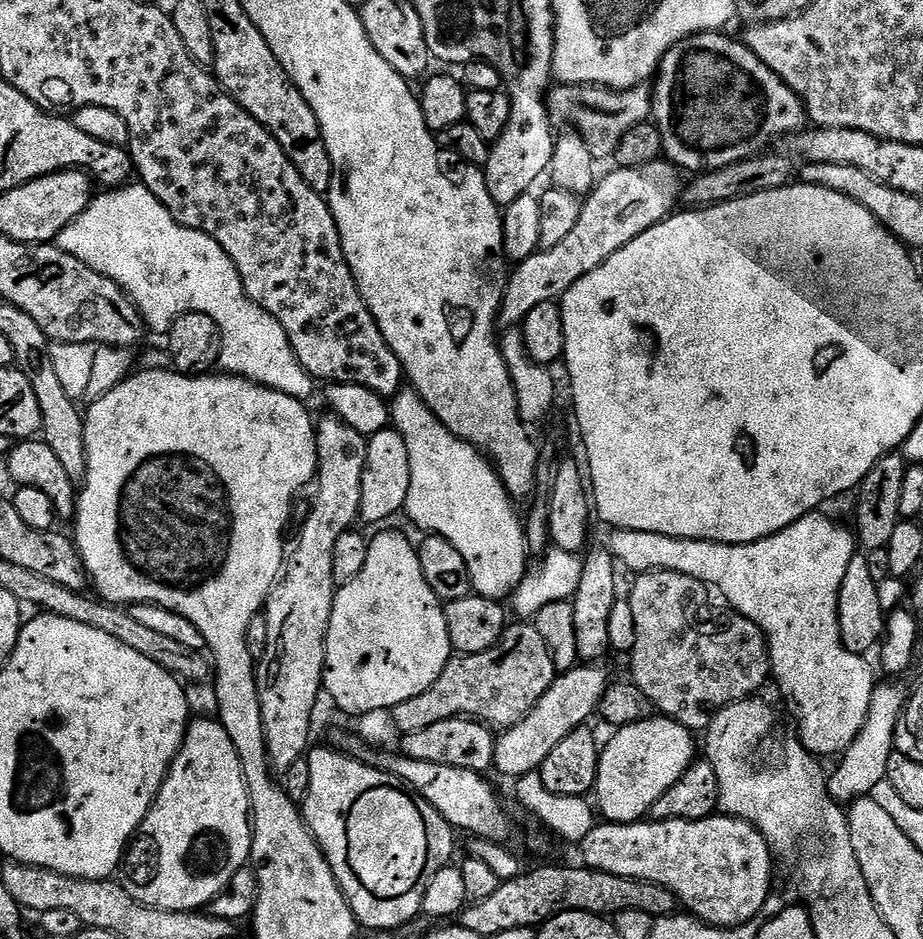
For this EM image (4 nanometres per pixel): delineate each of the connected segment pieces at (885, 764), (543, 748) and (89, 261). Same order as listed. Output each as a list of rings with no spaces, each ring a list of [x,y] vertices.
[[[877,683],[874,694],[870,698],[870,710],[866,714],[866,722],[862,730],[858,730],[858,738],[839,757],[840,765],[836,773],[831,773],[828,780],[828,795],[836,802],[851,802],[868,798],[878,782],[888,779],[890,758],[896,747],[896,727],[900,715],[904,713],[906,692],[896,684]]]
[[[585,663],[580,668],[572,668],[569,672],[561,671],[555,682],[542,694],[540,701],[522,718],[522,722],[513,728],[503,729],[496,736],[496,749],[494,750],[494,768],[504,776],[519,778],[528,772],[537,771],[550,750],[566,738],[566,734],[574,734],[574,730],[585,727],[591,716],[597,715],[602,698],[606,694],[610,683],[608,672],[603,666],[595,663]]]
[[[139,182],[103,194],[105,196],[97,195],[85,212],[78,214],[70,226],[59,232],[54,241],[56,247],[76,256],[98,274],[113,278],[128,276],[128,297],[136,303],[145,325],[167,326],[187,312],[210,314],[210,318],[218,322],[218,330],[222,334],[219,367],[227,375],[241,376],[243,380],[253,380],[255,384],[290,394],[296,400],[307,401],[314,387],[312,376],[298,362],[290,346],[290,338],[286,338],[286,330],[282,330],[278,318],[266,314],[266,310],[262,310],[262,306],[255,304],[246,294],[238,270],[234,262],[230,262],[226,250],[222,250],[222,246],[204,232],[179,224],[170,210],[166,210],[166,206],[162,206],[162,202],[158,202],[158,198],[154,198],[154,194],[150,194],[150,190]]]

